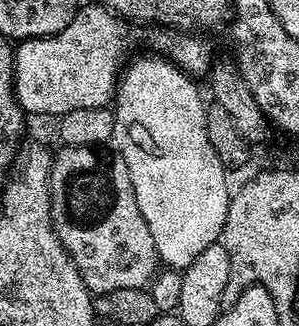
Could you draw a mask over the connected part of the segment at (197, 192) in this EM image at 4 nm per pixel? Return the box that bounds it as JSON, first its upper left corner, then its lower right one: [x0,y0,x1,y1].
[113,56,229,271]

